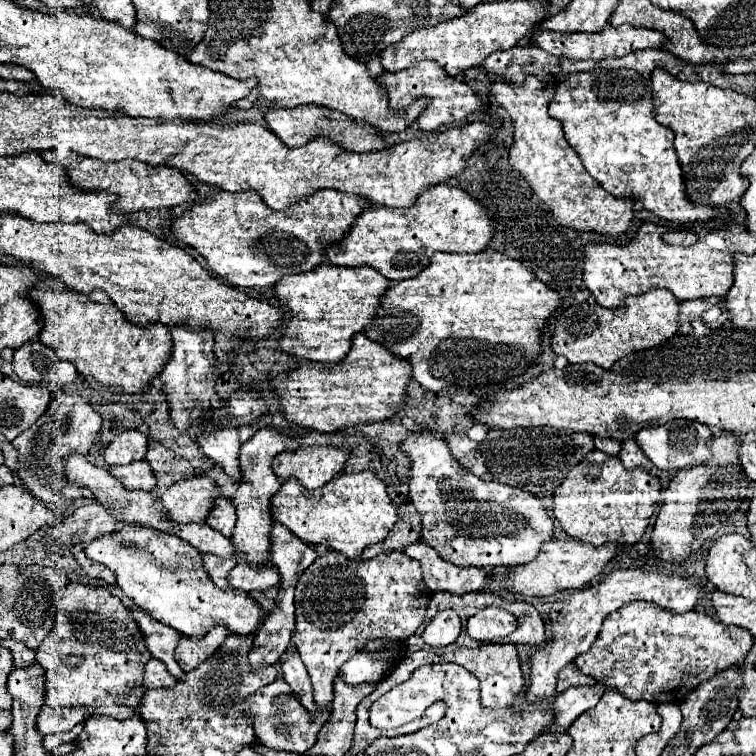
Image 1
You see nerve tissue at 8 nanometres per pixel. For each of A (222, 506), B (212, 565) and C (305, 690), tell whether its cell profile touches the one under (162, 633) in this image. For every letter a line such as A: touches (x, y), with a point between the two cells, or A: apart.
A: apart
B: apart
C: apart

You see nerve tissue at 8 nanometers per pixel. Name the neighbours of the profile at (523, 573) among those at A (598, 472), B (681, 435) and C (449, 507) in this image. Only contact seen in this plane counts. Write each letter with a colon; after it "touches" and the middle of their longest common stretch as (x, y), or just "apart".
A: touches (600, 544)
B: apart
C: touches (535, 557)

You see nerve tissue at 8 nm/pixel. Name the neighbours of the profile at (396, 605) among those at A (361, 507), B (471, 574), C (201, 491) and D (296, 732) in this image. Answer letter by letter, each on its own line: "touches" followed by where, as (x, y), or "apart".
A: touches (342, 553)
B: touches (420, 568)
C: apart
D: touches (324, 706)

